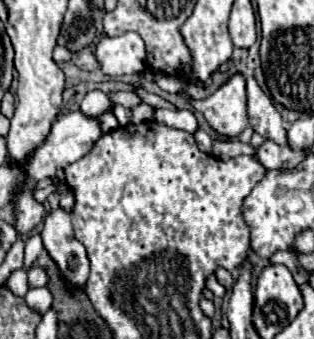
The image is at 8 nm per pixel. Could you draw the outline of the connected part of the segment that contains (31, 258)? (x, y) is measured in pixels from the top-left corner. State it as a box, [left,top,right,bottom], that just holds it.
[23,232,43,268]

